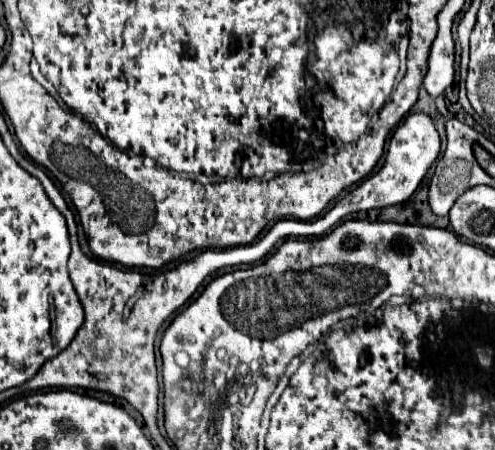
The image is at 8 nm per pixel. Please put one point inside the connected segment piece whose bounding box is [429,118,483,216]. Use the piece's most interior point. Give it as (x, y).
(458, 171)

